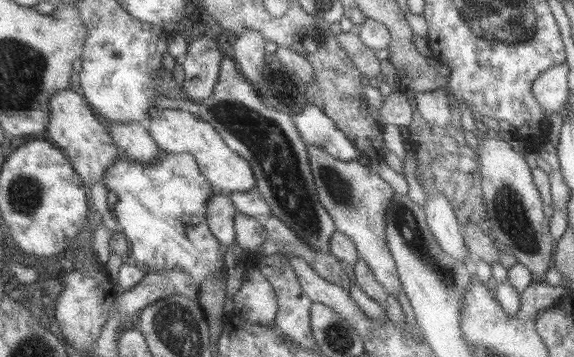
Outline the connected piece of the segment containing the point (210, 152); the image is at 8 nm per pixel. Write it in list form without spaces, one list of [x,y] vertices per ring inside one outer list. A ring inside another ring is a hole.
[[[154,107],[151,108],[150,113],[151,122],[149,122],[147,130],[163,152],[195,155],[203,175],[211,181],[216,191],[249,192],[253,188],[258,188],[257,177],[255,177],[255,171],[253,171],[250,161],[231,149],[213,124],[201,119],[198,114],[191,114],[183,109],[158,110]]]

